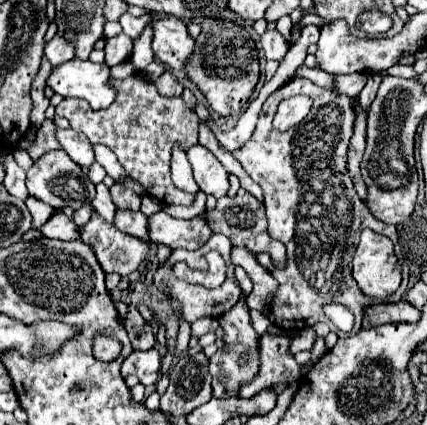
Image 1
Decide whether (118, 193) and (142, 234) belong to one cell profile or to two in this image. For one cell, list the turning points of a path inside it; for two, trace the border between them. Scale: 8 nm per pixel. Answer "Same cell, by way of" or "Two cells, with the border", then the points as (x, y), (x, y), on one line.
Two cells, with the border (118, 209), (130, 210), (131, 212), (140, 211)

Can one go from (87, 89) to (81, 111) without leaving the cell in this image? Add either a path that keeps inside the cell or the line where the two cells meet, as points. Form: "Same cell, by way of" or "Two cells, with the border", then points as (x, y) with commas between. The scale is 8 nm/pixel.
Two cells, with the border (64, 98), (83, 99), (91, 105), (93, 110), (107, 109), (115, 101), (118, 94), (118, 90), (115, 90), (114, 85), (110, 83), (110, 77)

